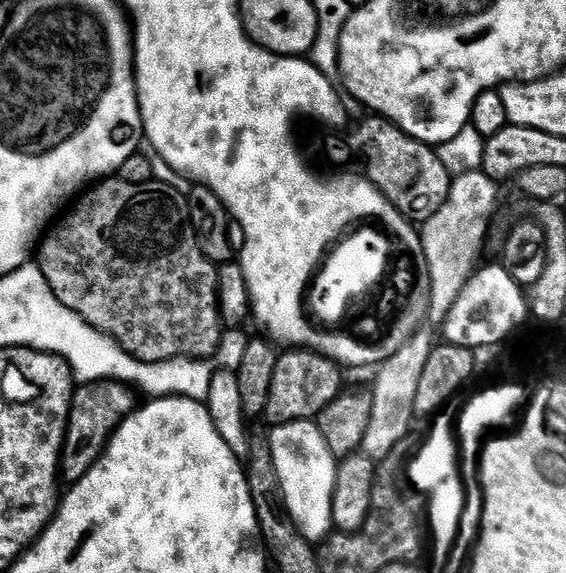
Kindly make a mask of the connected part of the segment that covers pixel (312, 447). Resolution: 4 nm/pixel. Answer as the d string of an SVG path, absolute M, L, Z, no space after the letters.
M315 421L275 425L267 445L271 451L272 471L278 492L281 492L285 513L292 526L305 541L318 544L329 537L333 529L332 500L337 472L337 457L326 446Z

